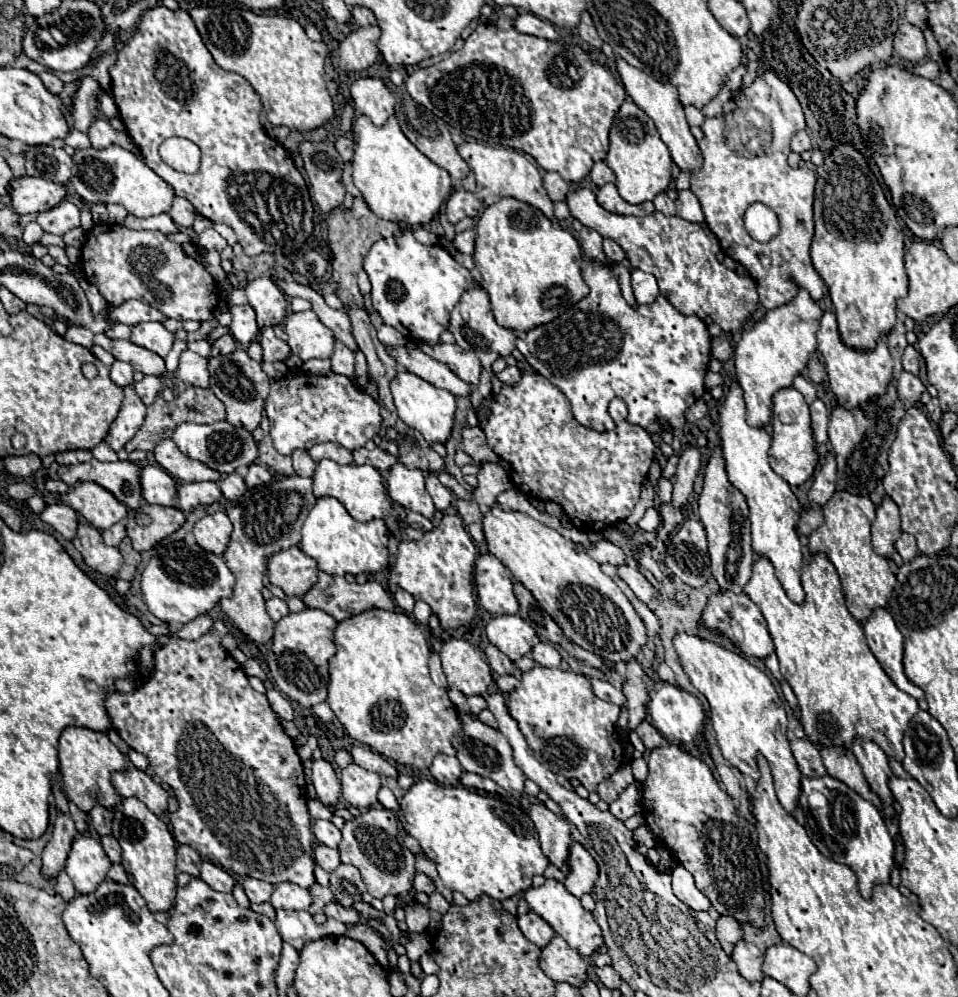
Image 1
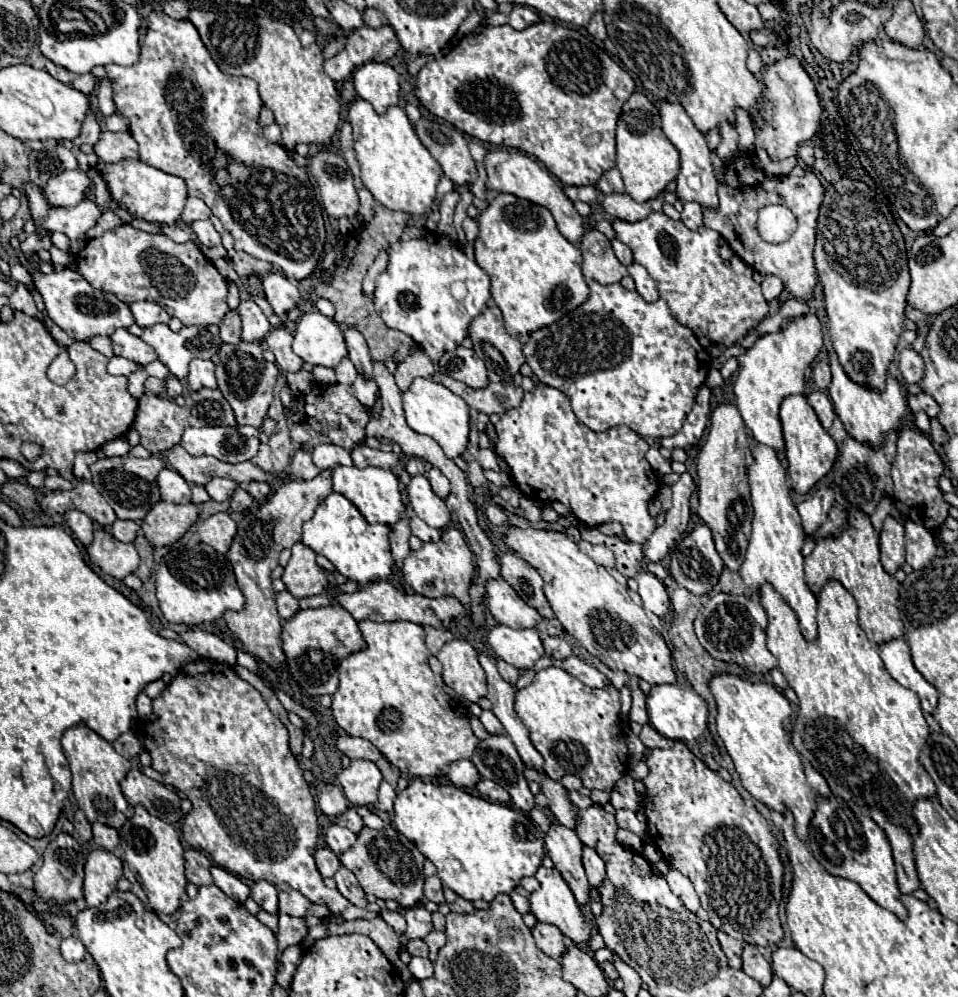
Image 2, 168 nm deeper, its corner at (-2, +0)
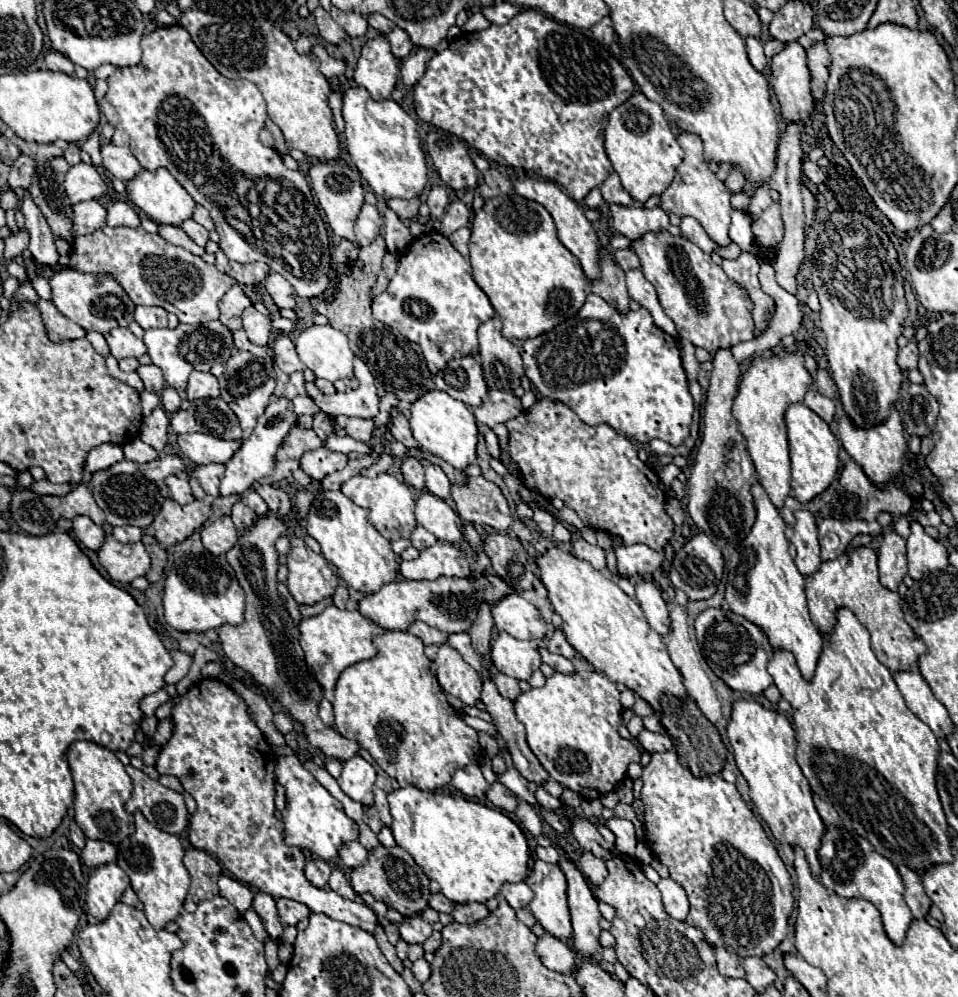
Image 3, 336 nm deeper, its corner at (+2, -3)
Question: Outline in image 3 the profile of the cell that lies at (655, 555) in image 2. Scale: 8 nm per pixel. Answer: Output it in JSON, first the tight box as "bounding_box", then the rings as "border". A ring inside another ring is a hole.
{"bounding_box":[618,543,664,577],"border":[[[642,543],[630,547],[622,545],[618,547],[618,573],[622,577],[630,577],[634,573],[650,575],[662,565],[662,559],[664,559],[662,549],[652,549]]]}

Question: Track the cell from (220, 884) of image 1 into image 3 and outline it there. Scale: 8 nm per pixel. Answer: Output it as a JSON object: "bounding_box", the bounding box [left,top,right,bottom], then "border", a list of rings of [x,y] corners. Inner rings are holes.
{"bounding_box":[218,875,254,913],"border":[[[220,875],[218,887],[220,887],[220,895],[224,895],[240,913],[244,913],[244,911],[252,905],[254,893],[252,893],[252,889],[246,887],[244,883],[240,883],[240,881],[232,879],[232,877]]]}

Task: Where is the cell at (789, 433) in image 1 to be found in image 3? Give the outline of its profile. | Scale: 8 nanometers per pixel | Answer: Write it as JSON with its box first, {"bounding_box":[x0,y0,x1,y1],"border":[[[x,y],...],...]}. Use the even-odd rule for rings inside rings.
{"bounding_box":[786,403,838,503],"border":[[[794,403],[786,411],[786,429],[790,443],[790,461],[792,461],[792,489],[790,495],[800,503],[810,501],[814,495],[822,493],[838,473],[838,441],[830,433],[828,423],[824,423],[814,411],[804,403]]]}

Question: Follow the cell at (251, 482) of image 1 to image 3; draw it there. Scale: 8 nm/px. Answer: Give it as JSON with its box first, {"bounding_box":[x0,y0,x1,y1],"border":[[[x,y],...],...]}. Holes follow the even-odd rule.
{"bounding_box":[246,489,268,517],"border":[[[252,489],[248,495],[246,495],[246,505],[258,515],[258,517],[264,517],[268,513],[268,505],[264,503],[264,499]]]}

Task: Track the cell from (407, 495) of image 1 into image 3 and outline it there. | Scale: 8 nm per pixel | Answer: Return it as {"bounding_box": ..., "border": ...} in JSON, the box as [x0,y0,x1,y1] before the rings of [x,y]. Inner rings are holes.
{"bounding_box":[416,493,462,543],"border":[[[422,493],[416,499],[416,521],[440,541],[458,543],[462,539],[462,519],[436,495]]]}

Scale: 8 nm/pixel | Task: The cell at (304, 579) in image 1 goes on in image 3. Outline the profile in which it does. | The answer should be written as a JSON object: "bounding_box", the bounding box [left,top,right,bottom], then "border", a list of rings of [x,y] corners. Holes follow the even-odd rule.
{"bounding_box":[286,537,338,605],"border":[[[292,537],[288,559],[286,587],[296,603],[314,605],[326,597],[332,597],[338,587],[334,567],[318,553],[314,553],[304,539]]]}

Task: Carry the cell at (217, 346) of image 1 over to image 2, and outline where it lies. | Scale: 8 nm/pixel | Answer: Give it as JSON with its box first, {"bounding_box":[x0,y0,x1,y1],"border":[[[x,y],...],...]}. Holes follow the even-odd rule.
{"bounding_box":[220,310,242,344],"border":[[[230,310],[220,322],[220,336],[228,344],[238,344],[240,342],[240,332],[242,332],[240,314],[238,314],[238,310]]]}

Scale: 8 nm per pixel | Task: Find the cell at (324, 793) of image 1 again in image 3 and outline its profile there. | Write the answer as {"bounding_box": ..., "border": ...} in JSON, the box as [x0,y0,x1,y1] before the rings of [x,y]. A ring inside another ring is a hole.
{"bounding_box":[276,755,358,861],"border":[[[280,755],[276,763],[276,779],[286,790],[286,809],[284,809],[284,831],[286,843],[300,849],[308,849],[314,855],[330,861],[338,855],[338,847],[344,841],[358,839],[358,825],[344,815],[338,799],[334,799],[312,773],[301,765],[296,755]]]}

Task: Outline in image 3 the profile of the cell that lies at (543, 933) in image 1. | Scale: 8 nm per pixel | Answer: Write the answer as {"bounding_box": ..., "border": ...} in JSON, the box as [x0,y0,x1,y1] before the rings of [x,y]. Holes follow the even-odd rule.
{"bounding_box":[536,933,576,975],"border":[[[544,933],[542,937],[538,937],[536,955],[540,957],[540,961],[542,961],[548,969],[558,971],[558,973],[566,973],[566,975],[568,975],[568,973],[572,973],[574,967],[576,967],[572,949],[570,949],[564,941],[560,941],[560,939],[556,939],[556,937],[548,935],[548,933]]]}

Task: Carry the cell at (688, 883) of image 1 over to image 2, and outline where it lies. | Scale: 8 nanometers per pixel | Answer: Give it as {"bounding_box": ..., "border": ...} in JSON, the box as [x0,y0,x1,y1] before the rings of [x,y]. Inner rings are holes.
{"bounding_box":[664,868,700,912],"border":[[[672,868],[664,878],[666,878],[670,890],[684,902],[684,906],[686,906],[690,912],[698,912],[698,910],[700,910],[698,894],[696,894],[696,890],[692,888],[692,882],[690,882],[684,874],[680,874],[680,872],[676,872],[676,870]]]}

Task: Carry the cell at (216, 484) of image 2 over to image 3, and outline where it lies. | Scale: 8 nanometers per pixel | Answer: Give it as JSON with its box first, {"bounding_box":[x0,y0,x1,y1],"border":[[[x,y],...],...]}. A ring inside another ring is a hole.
{"bounding_box":[220,399,298,495],"border":[[[274,399],[266,413],[258,419],[258,425],[254,427],[252,435],[242,441],[242,447],[236,451],[236,455],[226,463],[226,473],[220,483],[220,495],[244,495],[256,481],[270,475],[274,471],[274,453],[280,447],[284,435],[292,429],[292,425],[298,421],[298,417],[292,411],[292,403],[288,399]]]}

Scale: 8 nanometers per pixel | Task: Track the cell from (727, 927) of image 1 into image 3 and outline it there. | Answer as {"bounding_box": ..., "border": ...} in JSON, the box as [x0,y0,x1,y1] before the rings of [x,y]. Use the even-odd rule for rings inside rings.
{"bounding_box":[714,947,744,979],"border":[[[716,947],[714,953],[716,953],[716,961],[718,961],[718,971],[724,977],[734,977],[734,979],[744,977],[744,969],[740,965],[738,955],[732,955],[730,951],[724,951],[724,947]]]}

